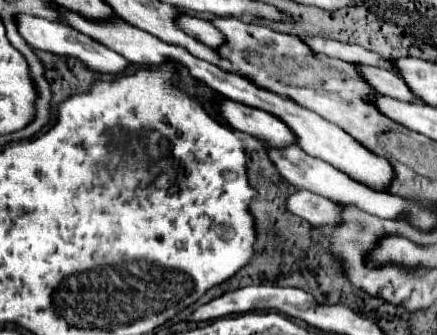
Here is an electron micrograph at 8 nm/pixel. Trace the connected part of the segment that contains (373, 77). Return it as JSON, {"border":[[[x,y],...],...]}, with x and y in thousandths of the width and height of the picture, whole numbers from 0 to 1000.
{"border":[[[810,188],[810,194],[819,200],[819,218],[824,218],[838,242],[847,242],[847,260],[856,260],[860,278],[883,284],[883,290],[902,290],[902,296],[915,296],[915,301],[957,301],[957,296],[943,284],[943,272],[929,260],[929,248],[924,248],[902,212],[883,212],[883,206],[847,200],[847,194],[819,194],[819,188]]]}

